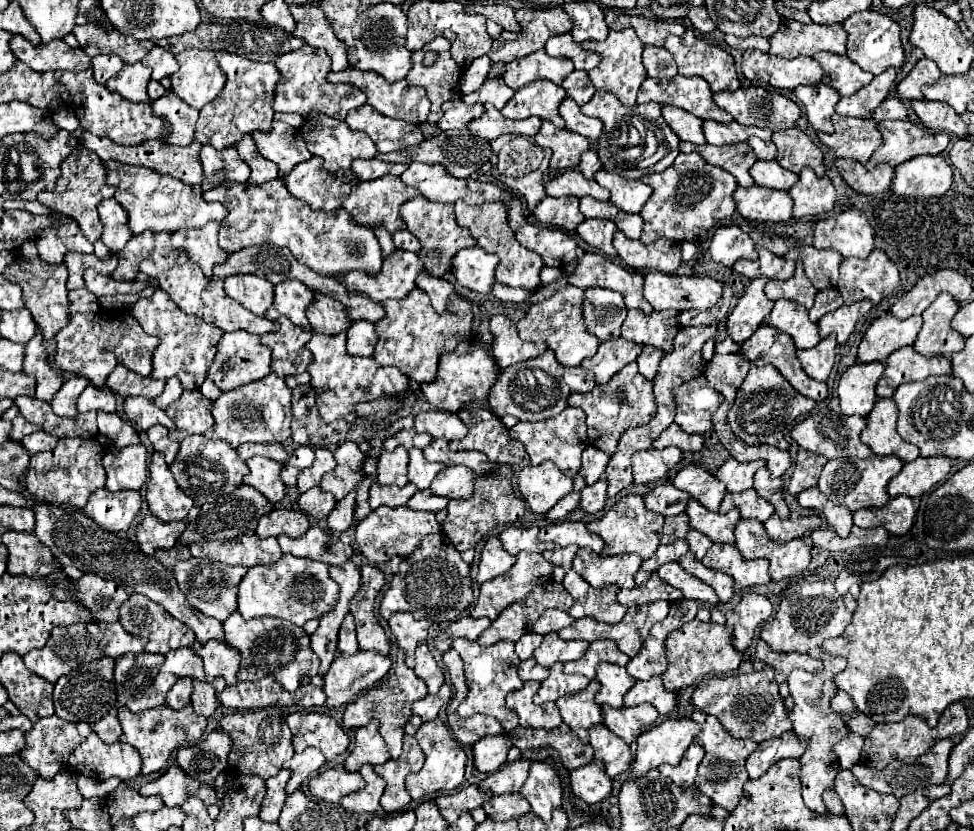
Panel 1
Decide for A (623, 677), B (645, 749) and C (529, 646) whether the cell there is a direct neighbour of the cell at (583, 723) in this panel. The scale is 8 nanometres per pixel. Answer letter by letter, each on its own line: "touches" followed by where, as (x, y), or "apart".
A: touches (597, 692)
B: apart
C: apart

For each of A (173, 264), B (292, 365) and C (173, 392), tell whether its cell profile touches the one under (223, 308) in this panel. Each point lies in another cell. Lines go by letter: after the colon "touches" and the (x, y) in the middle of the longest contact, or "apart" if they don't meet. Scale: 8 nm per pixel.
A: touches (201, 298)
B: touches (271, 331)
C: apart

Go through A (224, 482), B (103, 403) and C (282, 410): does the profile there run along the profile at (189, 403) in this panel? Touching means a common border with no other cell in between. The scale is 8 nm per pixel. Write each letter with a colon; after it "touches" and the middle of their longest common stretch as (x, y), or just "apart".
A: touches (191, 435)
B: apart
C: touches (213, 419)

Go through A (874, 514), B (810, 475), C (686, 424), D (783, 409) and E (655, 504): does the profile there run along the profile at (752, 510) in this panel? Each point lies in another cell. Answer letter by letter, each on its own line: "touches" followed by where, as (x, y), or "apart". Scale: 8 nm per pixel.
A: apart
B: apart
C: apart
D: apart
E: apart

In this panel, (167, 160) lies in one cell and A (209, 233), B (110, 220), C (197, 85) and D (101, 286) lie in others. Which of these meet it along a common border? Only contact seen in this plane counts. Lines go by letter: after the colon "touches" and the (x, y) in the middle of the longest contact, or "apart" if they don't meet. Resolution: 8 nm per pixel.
A: apart
B: apart
C: apart
D: apart

